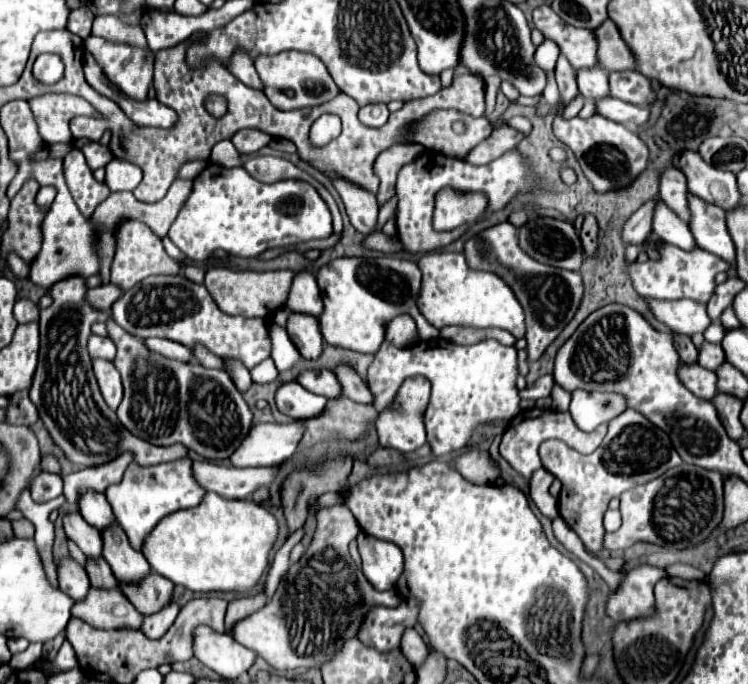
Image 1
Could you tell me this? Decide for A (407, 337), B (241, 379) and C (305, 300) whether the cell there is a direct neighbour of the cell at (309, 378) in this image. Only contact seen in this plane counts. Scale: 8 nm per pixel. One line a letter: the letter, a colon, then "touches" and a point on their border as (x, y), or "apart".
A: apart
B: apart
C: apart

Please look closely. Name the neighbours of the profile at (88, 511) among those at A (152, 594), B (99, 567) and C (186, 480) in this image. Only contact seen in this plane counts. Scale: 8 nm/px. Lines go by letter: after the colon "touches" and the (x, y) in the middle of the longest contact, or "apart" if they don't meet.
A: apart
B: apart
C: touches (110, 505)

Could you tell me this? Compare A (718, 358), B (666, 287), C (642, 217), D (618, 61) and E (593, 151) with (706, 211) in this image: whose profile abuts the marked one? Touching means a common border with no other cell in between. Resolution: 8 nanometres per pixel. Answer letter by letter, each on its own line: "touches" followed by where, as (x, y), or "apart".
A: apart
B: touches (716, 256)
C: apart
D: apart
E: apart

